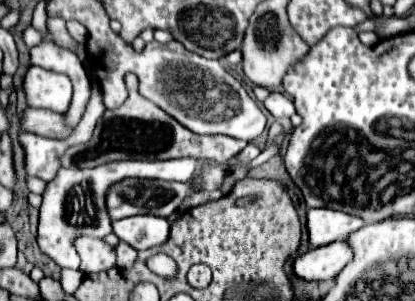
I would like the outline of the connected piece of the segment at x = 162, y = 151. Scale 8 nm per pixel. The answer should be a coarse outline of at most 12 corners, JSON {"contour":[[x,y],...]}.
{"contour":[[139,94],[71,146],[63,166],[199,158],[247,146],[201,136]]}

